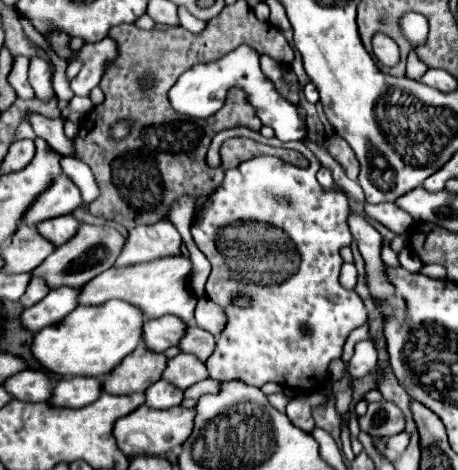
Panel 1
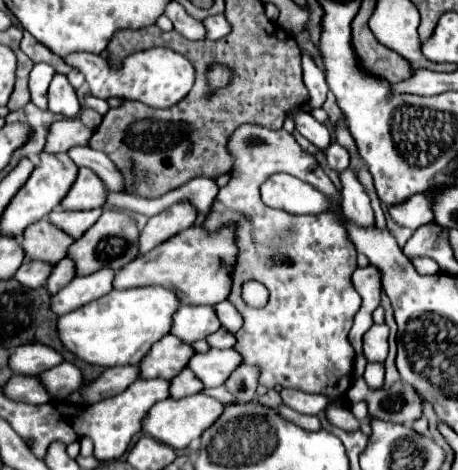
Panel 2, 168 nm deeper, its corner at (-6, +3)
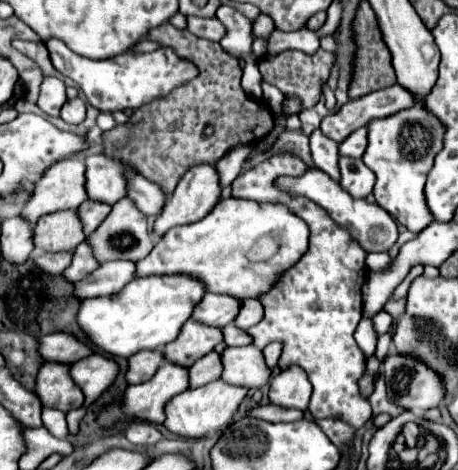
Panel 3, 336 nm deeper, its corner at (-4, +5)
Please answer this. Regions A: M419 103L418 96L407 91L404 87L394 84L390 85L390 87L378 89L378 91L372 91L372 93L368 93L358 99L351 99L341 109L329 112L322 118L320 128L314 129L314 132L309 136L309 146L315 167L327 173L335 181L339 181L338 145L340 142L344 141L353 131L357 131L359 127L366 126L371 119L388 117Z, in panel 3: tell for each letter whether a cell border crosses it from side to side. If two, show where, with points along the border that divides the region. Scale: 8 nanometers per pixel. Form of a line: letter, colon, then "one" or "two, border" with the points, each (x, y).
A: two, border (319, 128), (327, 137), (339, 143)

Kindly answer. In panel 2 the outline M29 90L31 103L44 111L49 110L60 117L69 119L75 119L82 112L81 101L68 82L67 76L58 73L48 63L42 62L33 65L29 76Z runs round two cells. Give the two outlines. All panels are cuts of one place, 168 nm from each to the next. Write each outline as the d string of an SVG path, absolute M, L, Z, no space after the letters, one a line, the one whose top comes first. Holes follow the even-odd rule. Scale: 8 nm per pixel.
M44 62L36 63L31 69L29 76L31 103L44 111L49 110L48 88L56 72L52 65Z
M58 72L48 88L48 104L49 111L63 118L75 119L82 112L81 101L67 76Z

